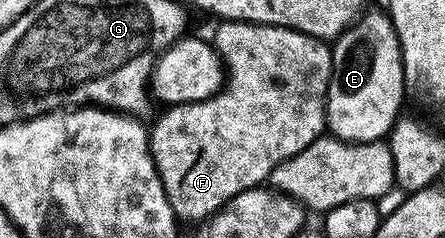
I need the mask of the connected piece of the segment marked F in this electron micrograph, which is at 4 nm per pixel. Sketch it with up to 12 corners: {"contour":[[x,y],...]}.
{"contour":[[227,20],[226,82],[149,129],[205,222],[326,128],[331,45]]}

